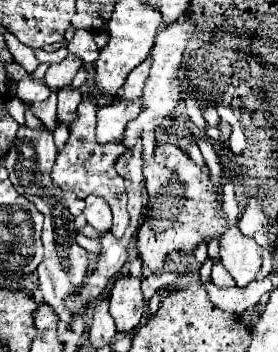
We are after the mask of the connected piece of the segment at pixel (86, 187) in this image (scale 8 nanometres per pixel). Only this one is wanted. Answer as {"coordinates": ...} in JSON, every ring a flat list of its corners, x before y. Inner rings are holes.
{"coordinates":[[83,100,79,104,79,116,69,128,69,140,65,144,65,150,59,152,59,156,57,156,57,162,51,170,51,178,63,192,73,192,79,198,87,198,89,194,105,198,113,210,111,232,115,238,121,238,125,234,125,230,129,228,129,212,127,212,125,184,123,184,123,178,115,172,115,160,125,152,125,146,121,142,113,142,113,144,105,144,105,146,97,144,95,112,97,112,97,106,93,106,91,102]]}

